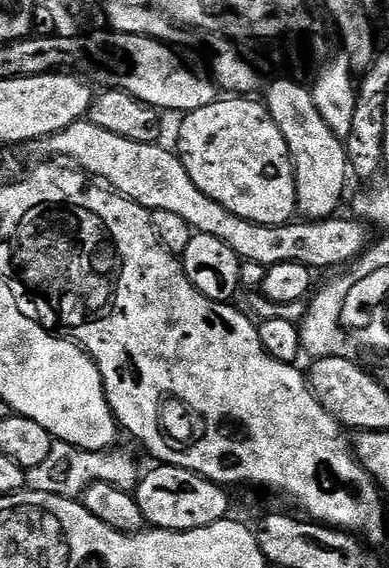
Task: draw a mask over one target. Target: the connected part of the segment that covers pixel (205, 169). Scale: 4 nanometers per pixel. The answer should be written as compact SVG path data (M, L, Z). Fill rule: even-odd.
M226 96L208 104L208 108L200 108L185 115L181 119L182 127L178 130L176 153L182 159L188 176L192 176L192 184L196 184L196 188L200 188L204 196L212 196L216 204L224 204L228 212L249 222L265 226L285 226L295 217L298 204L294 163L290 160L290 149L280 128L276 128L265 105L261 101L254 101L258 100L250 96Z

